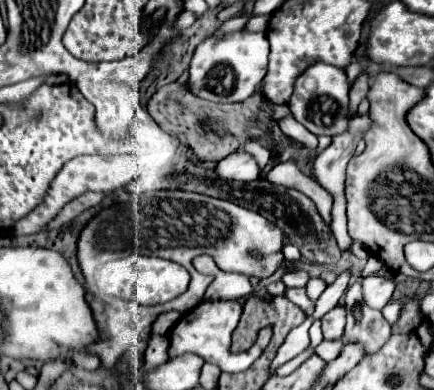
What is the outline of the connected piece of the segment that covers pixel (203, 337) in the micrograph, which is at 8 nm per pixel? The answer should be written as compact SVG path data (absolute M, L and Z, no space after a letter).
M225 300L225 302L201 302L193 310L185 312L183 318L175 324L169 336L169 358L177 358L183 354L197 354L205 362L217 364L225 372L243 372L261 356L263 350L267 348L271 340L271 330L263 328L257 334L257 340L253 346L241 354L231 354L229 344L231 344L231 332L235 330L237 322L241 318L241 304L237 300Z

